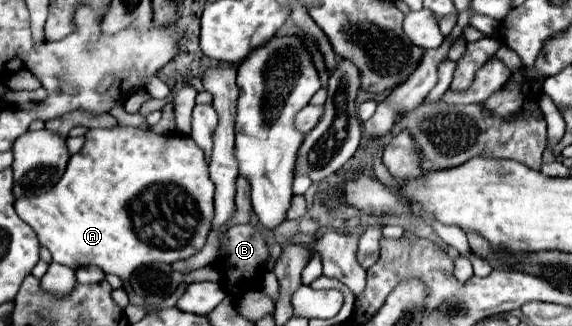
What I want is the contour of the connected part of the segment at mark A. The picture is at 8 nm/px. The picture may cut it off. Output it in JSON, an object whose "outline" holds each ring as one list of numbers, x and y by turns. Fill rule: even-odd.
{"outline":[[114,127,90,129,86,133,82,151,70,157,66,173,50,189,50,193,38,197,20,197,16,201,16,213,36,231,40,245,50,249,56,263,70,265,72,269,82,265,96,265,102,267,104,273,117,275,129,282,130,275,138,265,172,265,198,253,212,229,212,199,214,183,208,177,204,153,190,135,158,135,148,129],[136,227,144,227,144,241,140,237,142,231,136,231],[150,241,158,241,158,249,150,247]]}

